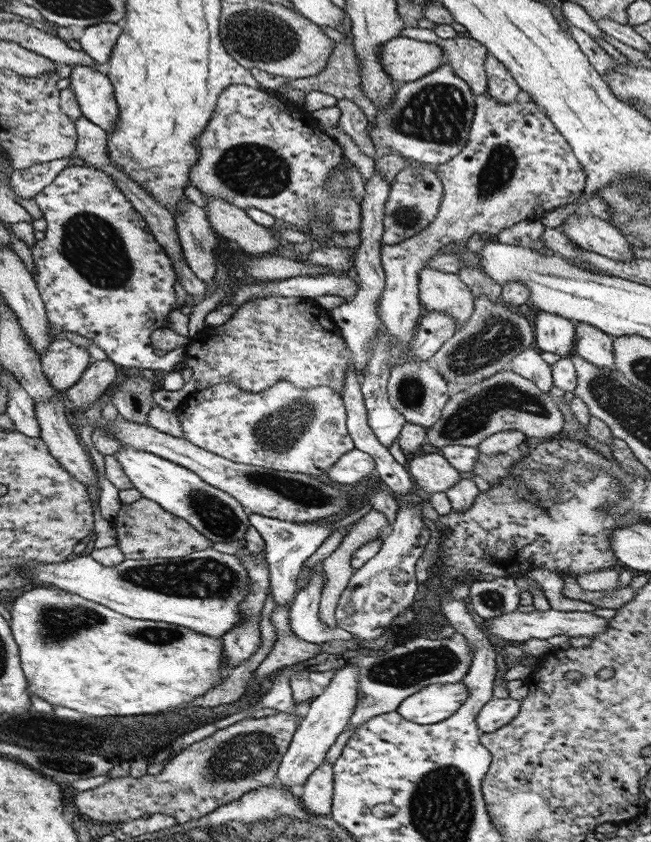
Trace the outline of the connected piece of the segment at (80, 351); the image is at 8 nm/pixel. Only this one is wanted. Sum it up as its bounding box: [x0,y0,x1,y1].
[40,338,90,391]

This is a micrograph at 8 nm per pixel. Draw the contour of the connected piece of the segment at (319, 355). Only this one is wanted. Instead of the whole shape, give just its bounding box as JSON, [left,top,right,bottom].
[183,296,351,394]

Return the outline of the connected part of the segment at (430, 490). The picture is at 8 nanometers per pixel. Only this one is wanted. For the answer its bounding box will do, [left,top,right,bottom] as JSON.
[406,453,460,495]

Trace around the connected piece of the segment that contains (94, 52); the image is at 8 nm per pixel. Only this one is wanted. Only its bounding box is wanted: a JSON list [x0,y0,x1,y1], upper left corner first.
[79,22,122,67]

